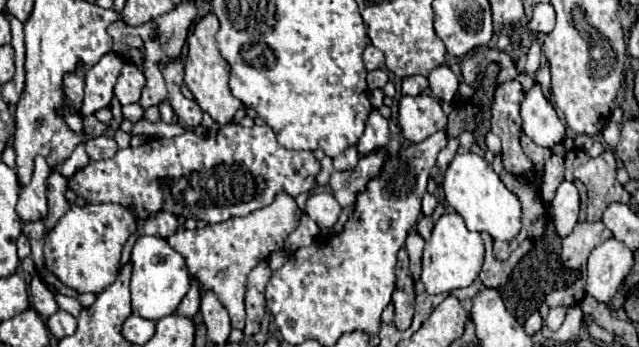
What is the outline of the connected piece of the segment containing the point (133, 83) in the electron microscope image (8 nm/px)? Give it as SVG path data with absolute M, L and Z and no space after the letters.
M126 63L118 75L118 81L114 85L114 95L118 97L118 101L122 105L128 105L128 103L138 103L140 99L140 93L146 85L146 77L144 73L132 65L132 63Z

